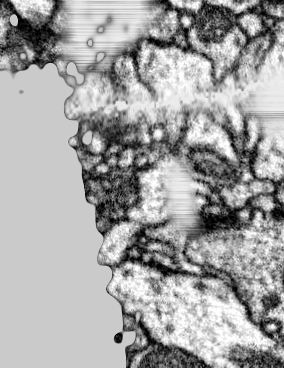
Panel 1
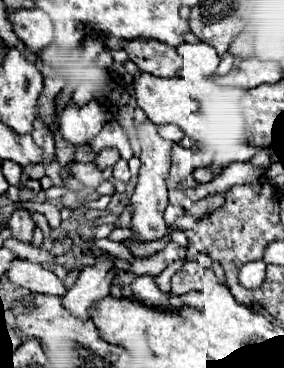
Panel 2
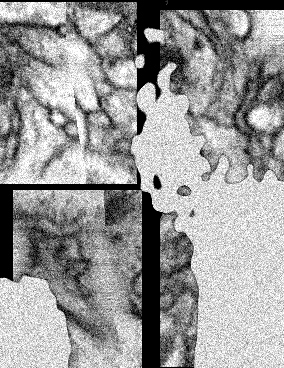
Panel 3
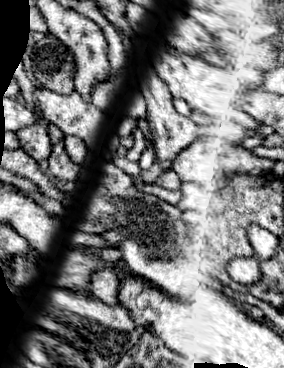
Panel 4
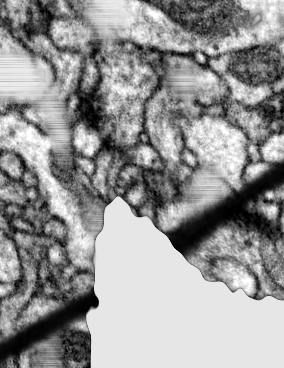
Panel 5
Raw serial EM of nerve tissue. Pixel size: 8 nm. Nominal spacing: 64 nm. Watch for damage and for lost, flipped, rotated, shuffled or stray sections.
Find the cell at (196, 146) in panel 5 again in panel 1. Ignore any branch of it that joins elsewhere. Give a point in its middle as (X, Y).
(173, 74)

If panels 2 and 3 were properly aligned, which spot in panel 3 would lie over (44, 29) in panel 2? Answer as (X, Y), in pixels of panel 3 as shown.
(239, 23)

